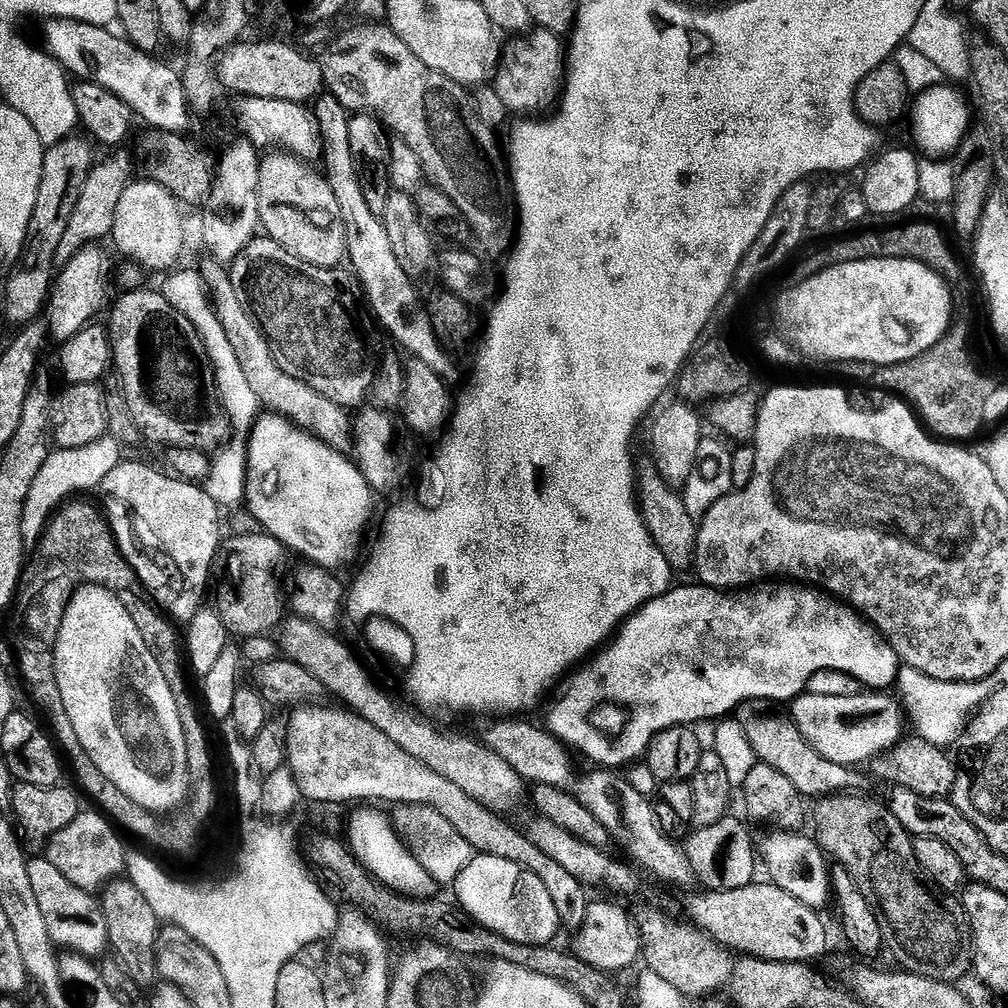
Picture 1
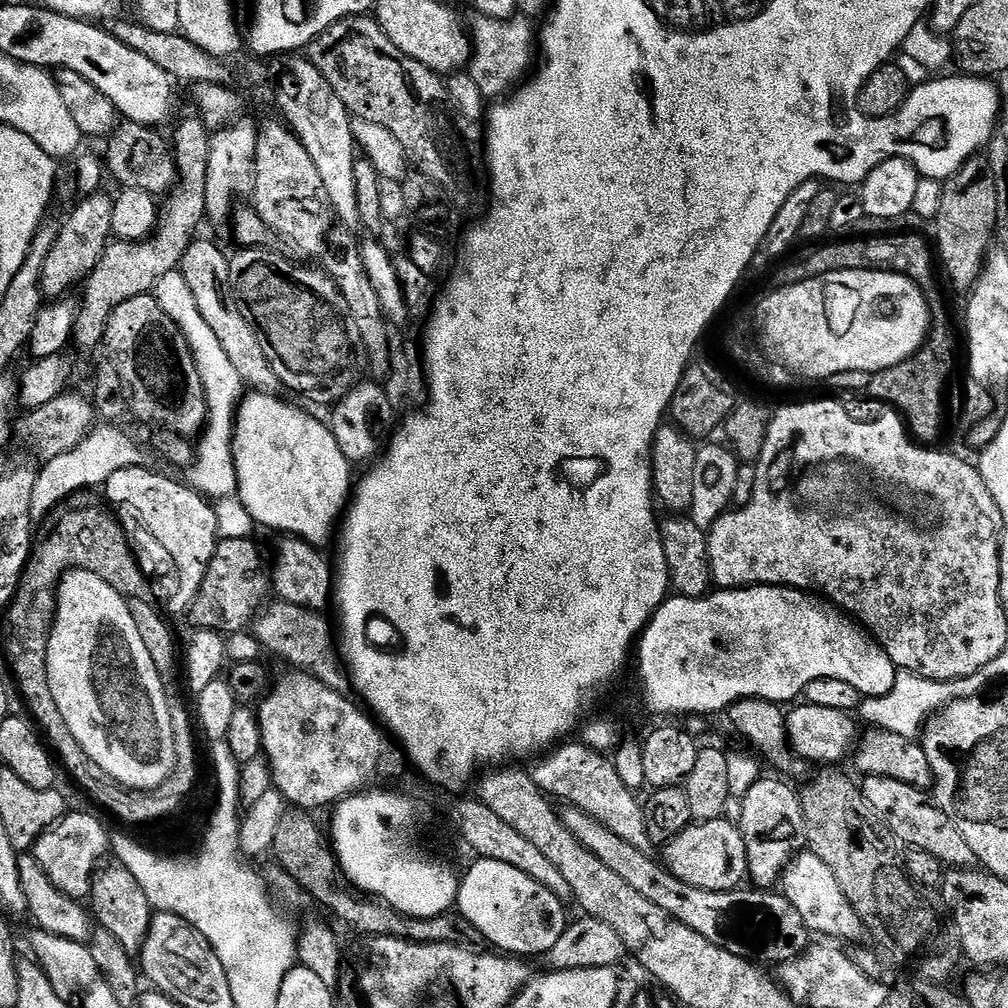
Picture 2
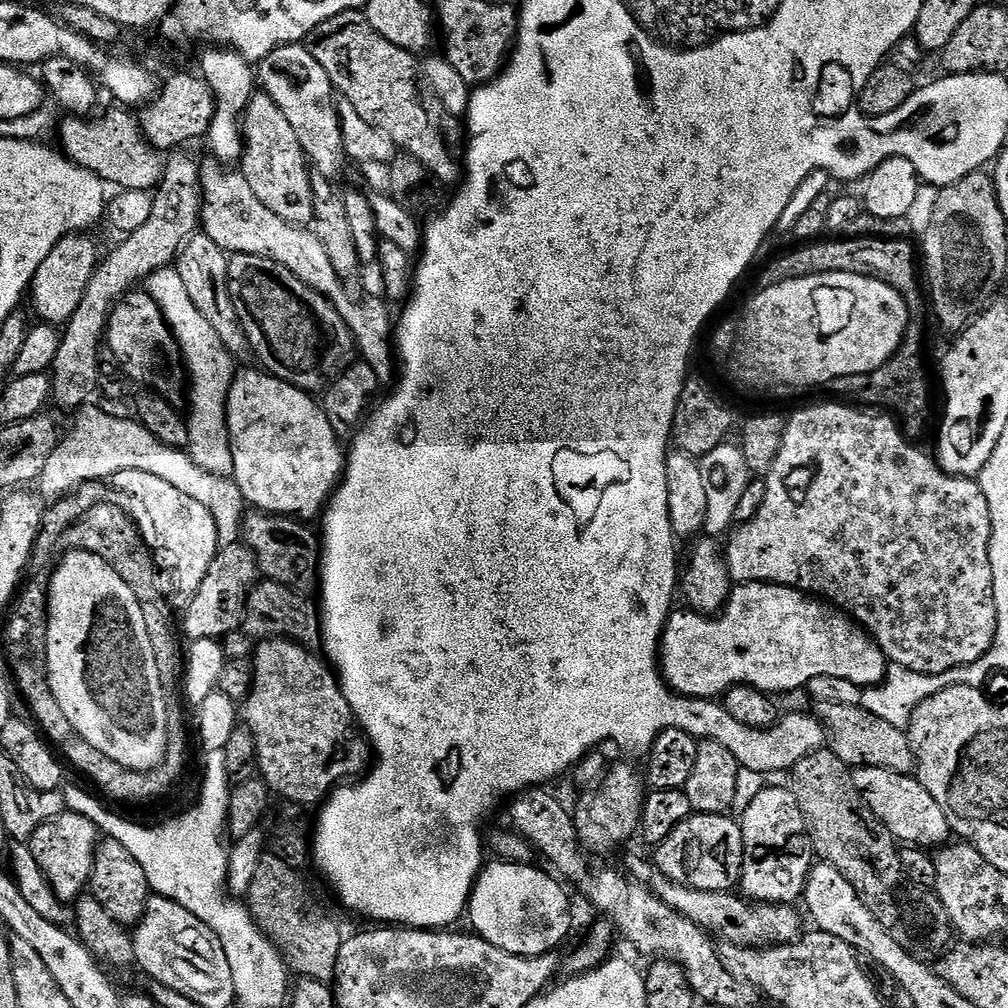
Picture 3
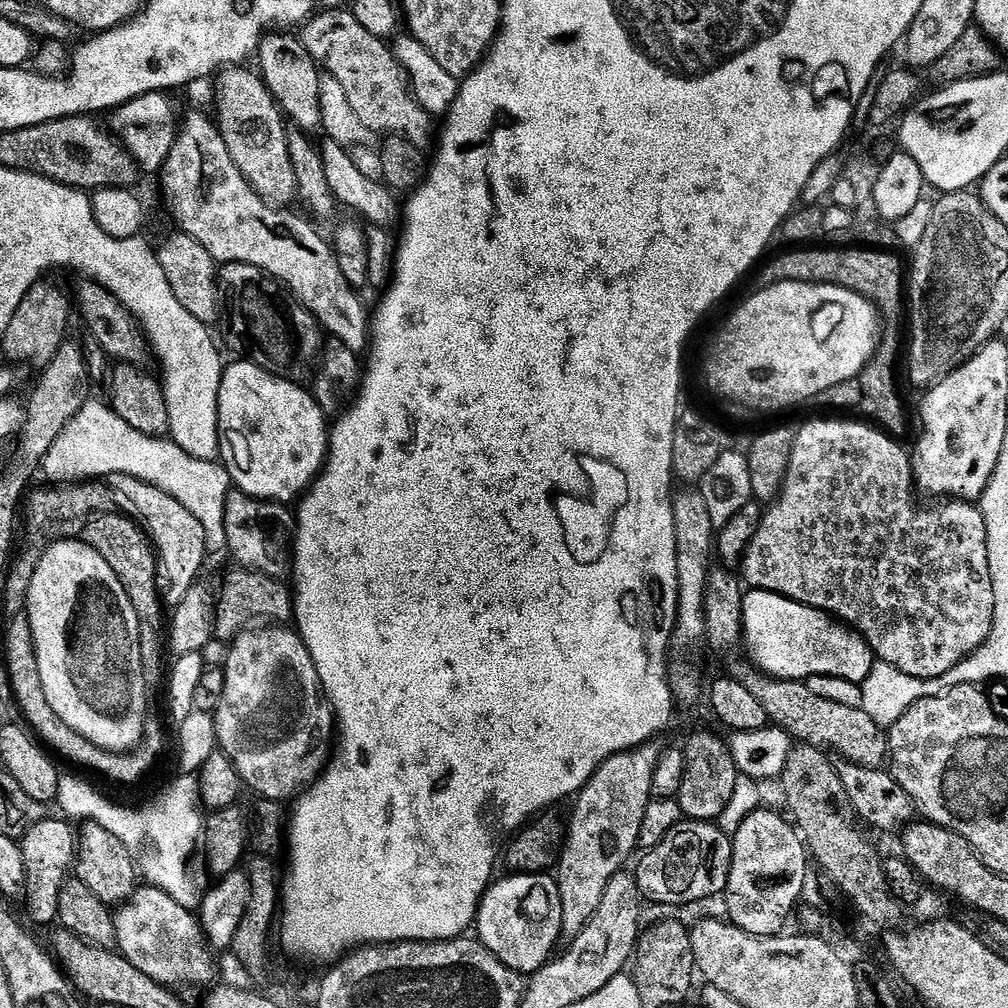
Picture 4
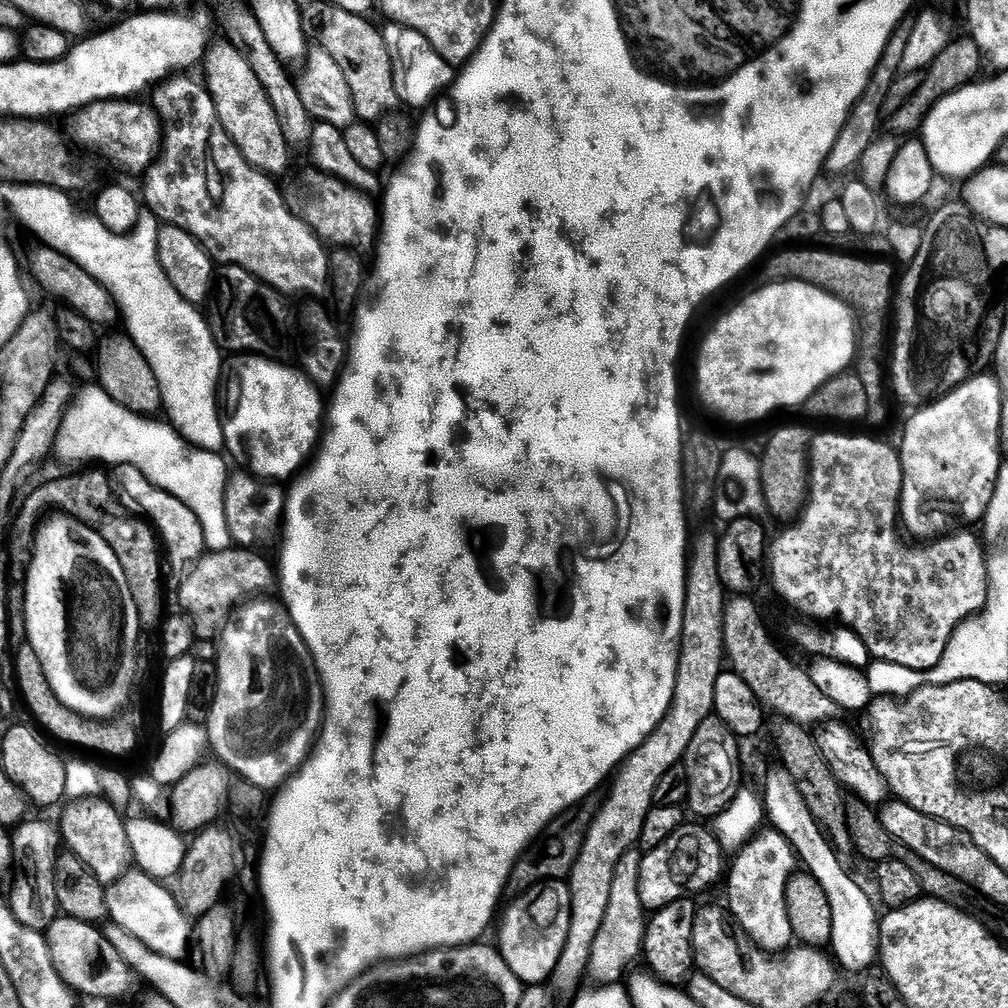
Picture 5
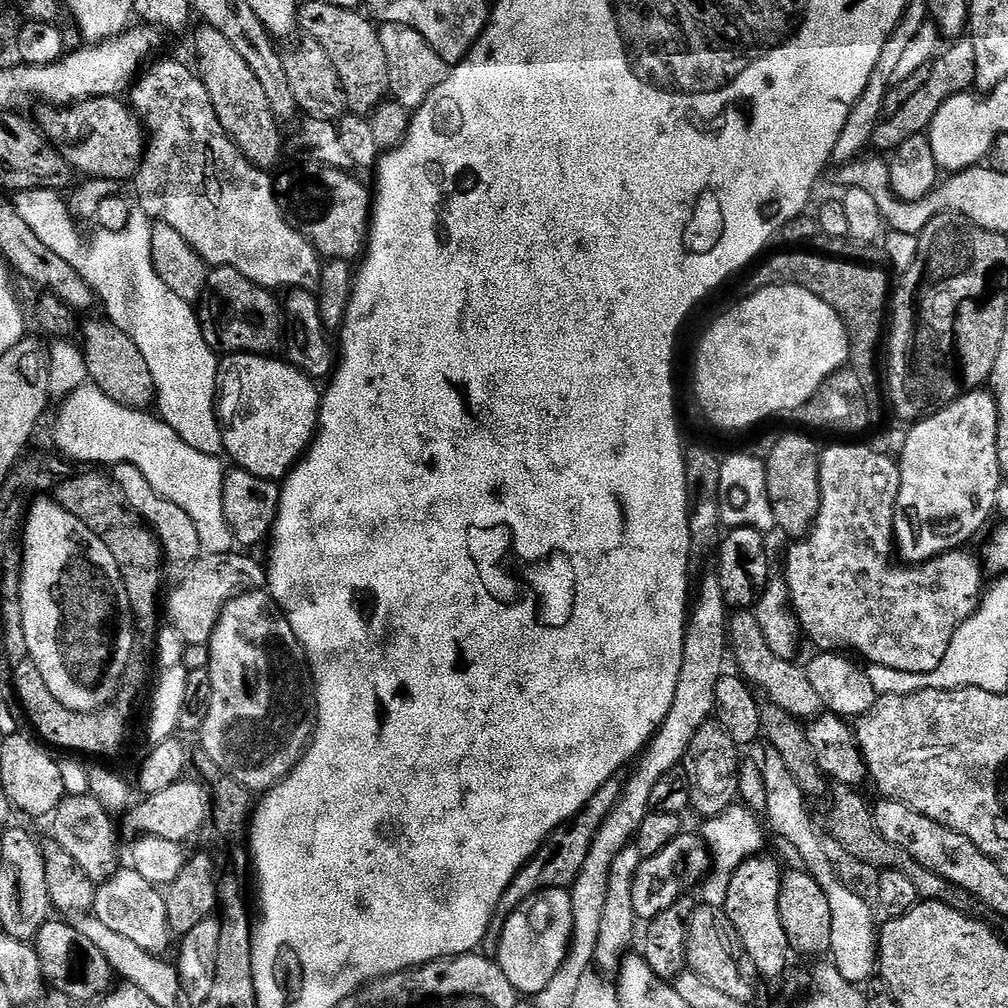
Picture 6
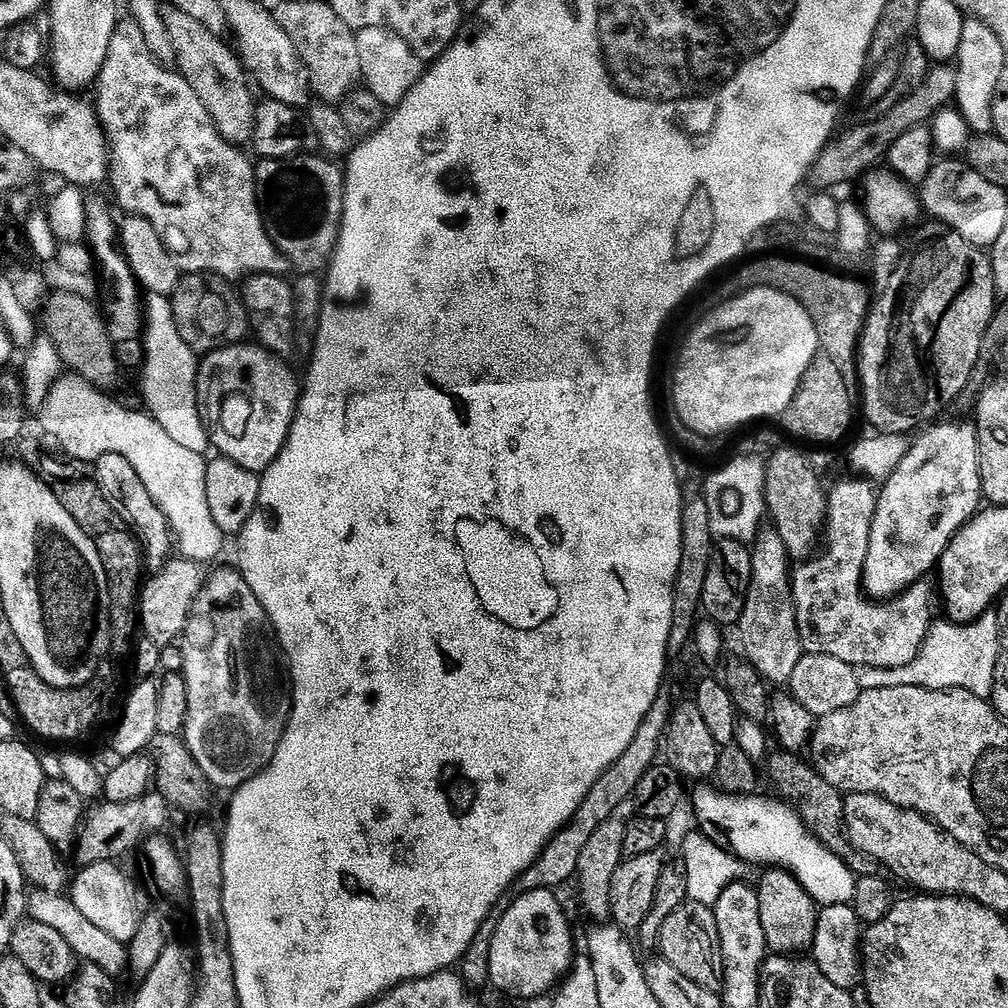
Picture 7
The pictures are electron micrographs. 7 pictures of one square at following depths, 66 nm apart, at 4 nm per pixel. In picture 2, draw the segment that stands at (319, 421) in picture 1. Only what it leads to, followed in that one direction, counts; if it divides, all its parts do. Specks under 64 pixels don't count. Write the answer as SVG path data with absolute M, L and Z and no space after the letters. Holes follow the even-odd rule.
M196 238L185 252L179 264L179 271L183 272L186 282L196 295L199 313L209 323L210 328L217 335L222 344L222 350L229 355L230 362L240 374L243 383L255 391L277 393L281 389L281 382L273 367L266 358L265 348L255 331L252 322L244 315L239 305L225 304L222 300L222 291L228 284L227 279L232 275L230 258L221 248L210 240Z

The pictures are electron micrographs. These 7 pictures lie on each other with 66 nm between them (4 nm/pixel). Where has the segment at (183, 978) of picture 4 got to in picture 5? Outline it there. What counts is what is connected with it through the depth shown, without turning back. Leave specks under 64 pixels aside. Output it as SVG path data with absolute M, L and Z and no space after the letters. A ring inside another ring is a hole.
M128 870L117 884L107 889L107 915L111 923L134 935L161 960L177 962L184 955L189 955L193 929L175 895L164 887L161 881L142 871Z

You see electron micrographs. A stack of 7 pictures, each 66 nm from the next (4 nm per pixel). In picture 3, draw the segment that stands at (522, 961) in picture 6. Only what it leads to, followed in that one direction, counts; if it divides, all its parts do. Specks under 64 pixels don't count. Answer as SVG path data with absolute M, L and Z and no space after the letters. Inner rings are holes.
M528 862L495 863L489 863L481 871L472 887L466 909L467 919L472 919L471 931L498 950L514 956L541 956L559 949L559 944L568 936L568 896L564 893L565 885L555 875L547 876L531 868Z

